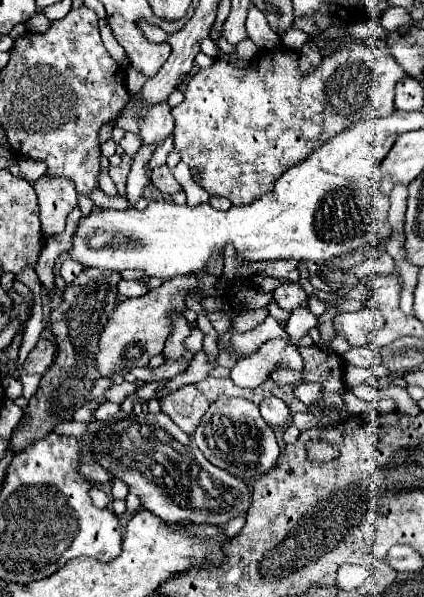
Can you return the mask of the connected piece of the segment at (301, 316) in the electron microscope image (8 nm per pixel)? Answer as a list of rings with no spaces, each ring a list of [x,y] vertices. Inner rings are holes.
[[[295,308],[291,312],[291,318],[287,320],[287,326],[285,326],[285,332],[289,334],[289,338],[297,344],[301,336],[305,336],[313,326],[317,326],[319,320],[317,316],[309,310],[309,308]]]

